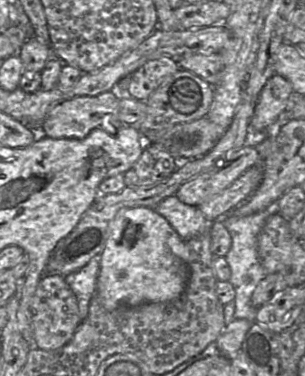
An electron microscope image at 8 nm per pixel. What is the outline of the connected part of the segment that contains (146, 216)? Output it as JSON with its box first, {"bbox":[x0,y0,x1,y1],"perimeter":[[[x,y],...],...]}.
{"bbox":[96,208,189,311],"perimeter":[[[153,208],[119,210],[109,223],[105,247],[99,258],[96,295],[100,304],[108,311],[115,311],[177,299],[189,278],[186,257],[185,241]]]}

